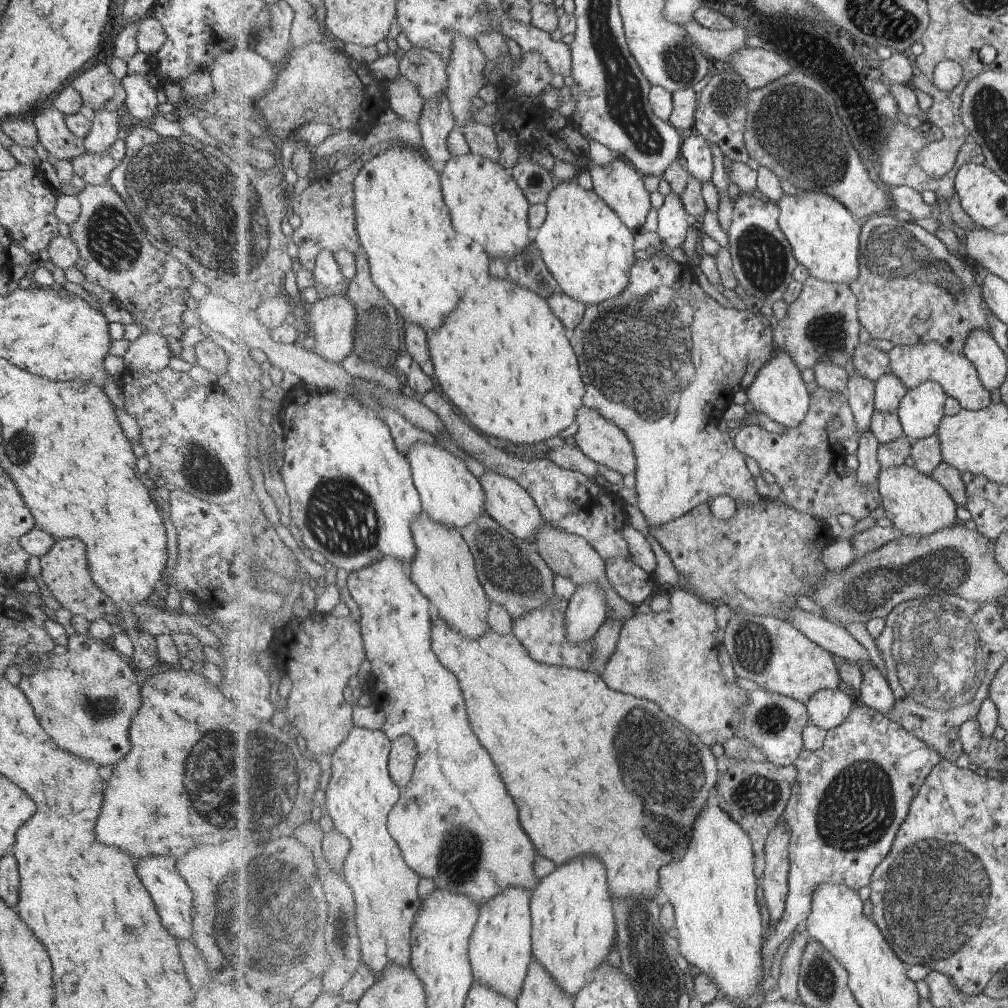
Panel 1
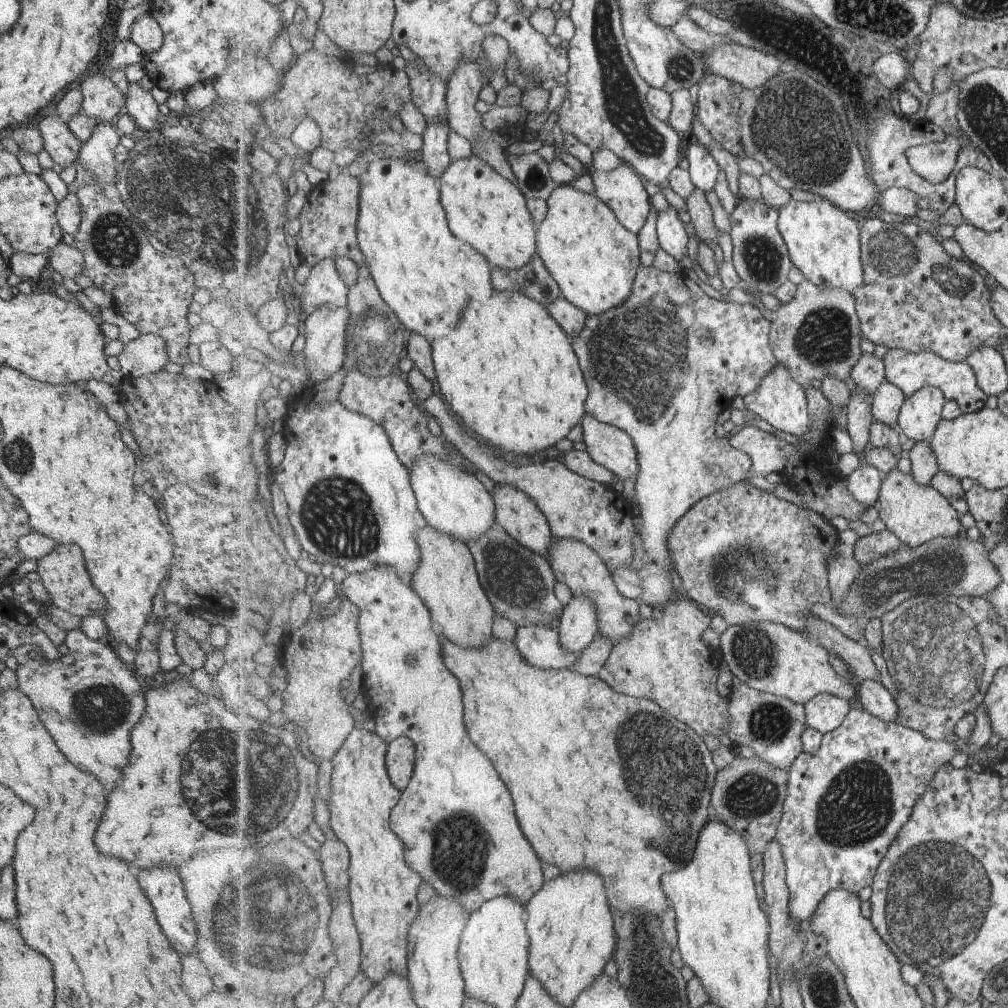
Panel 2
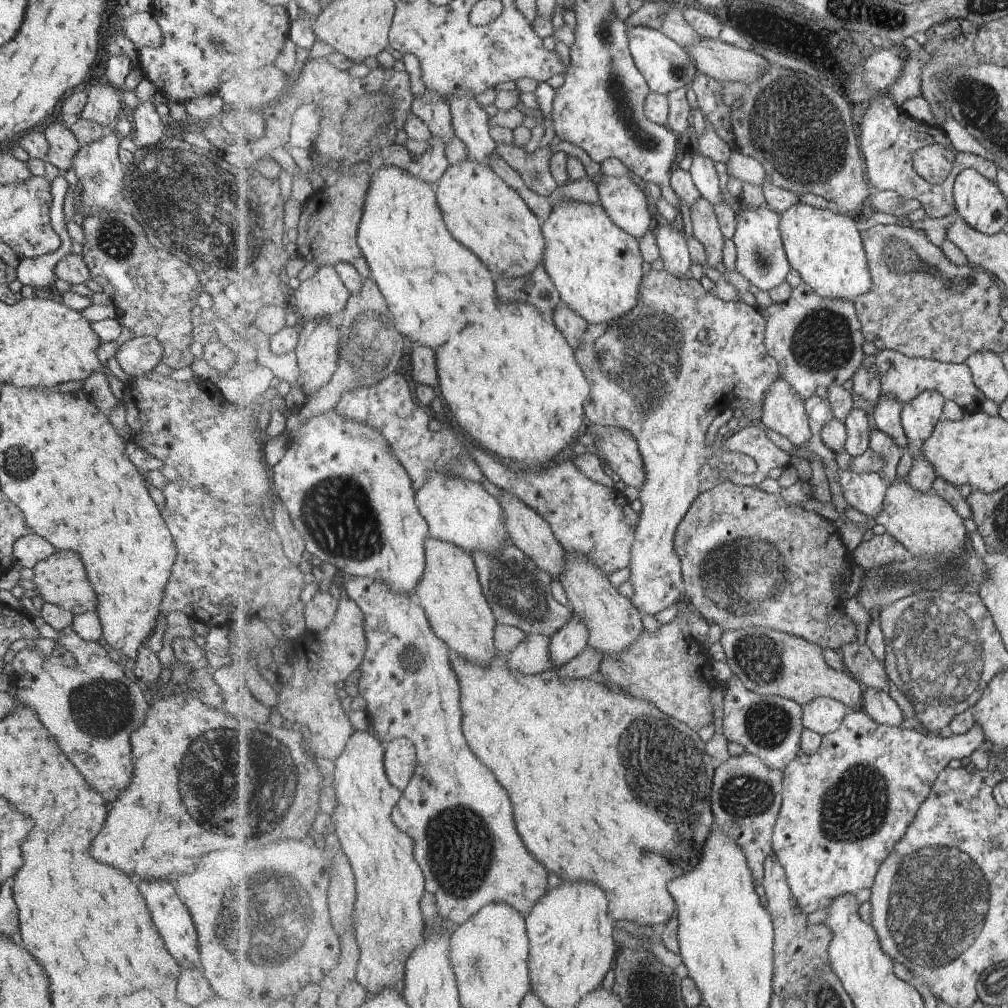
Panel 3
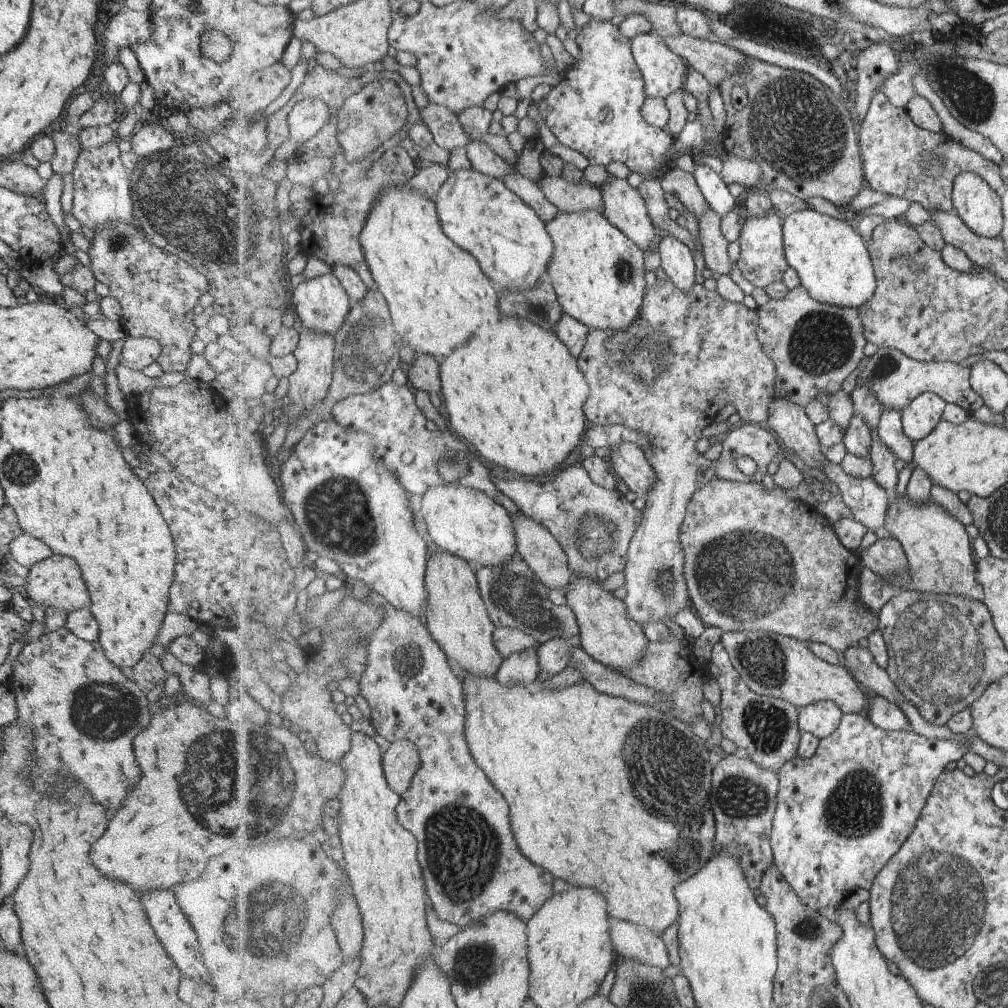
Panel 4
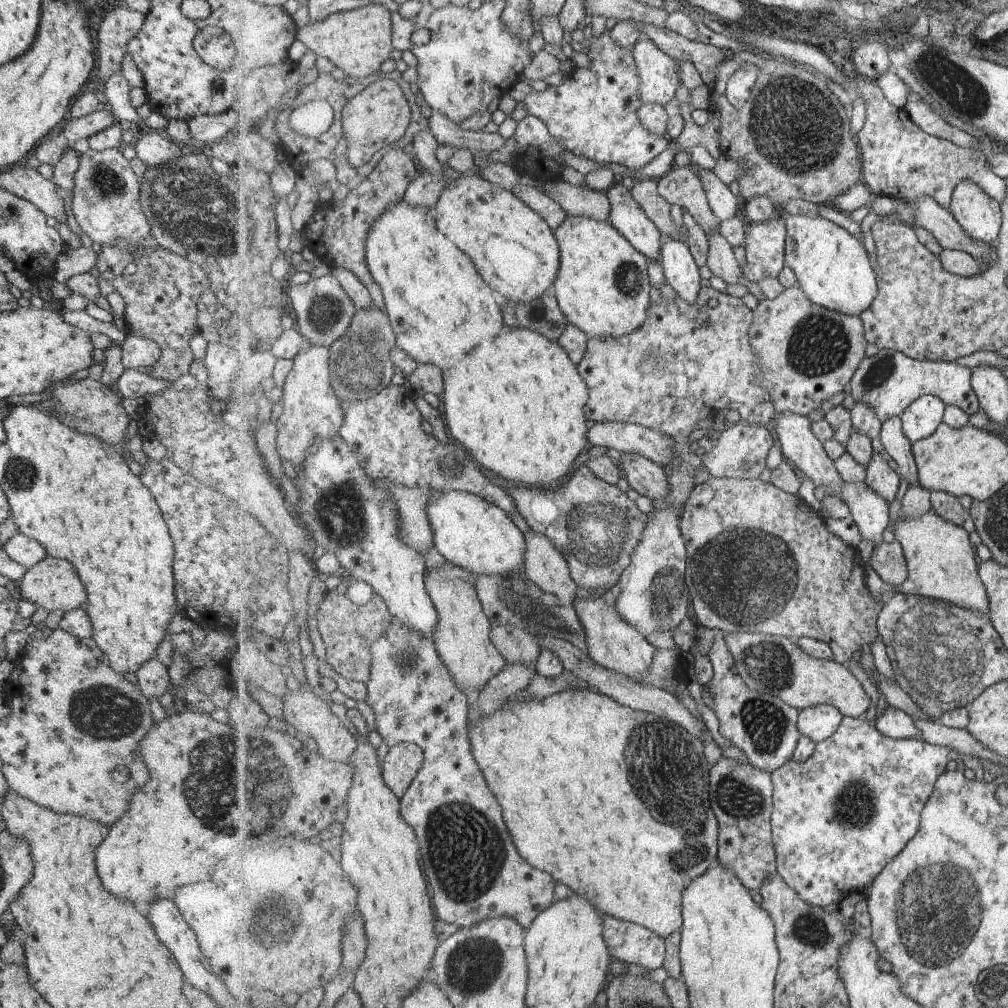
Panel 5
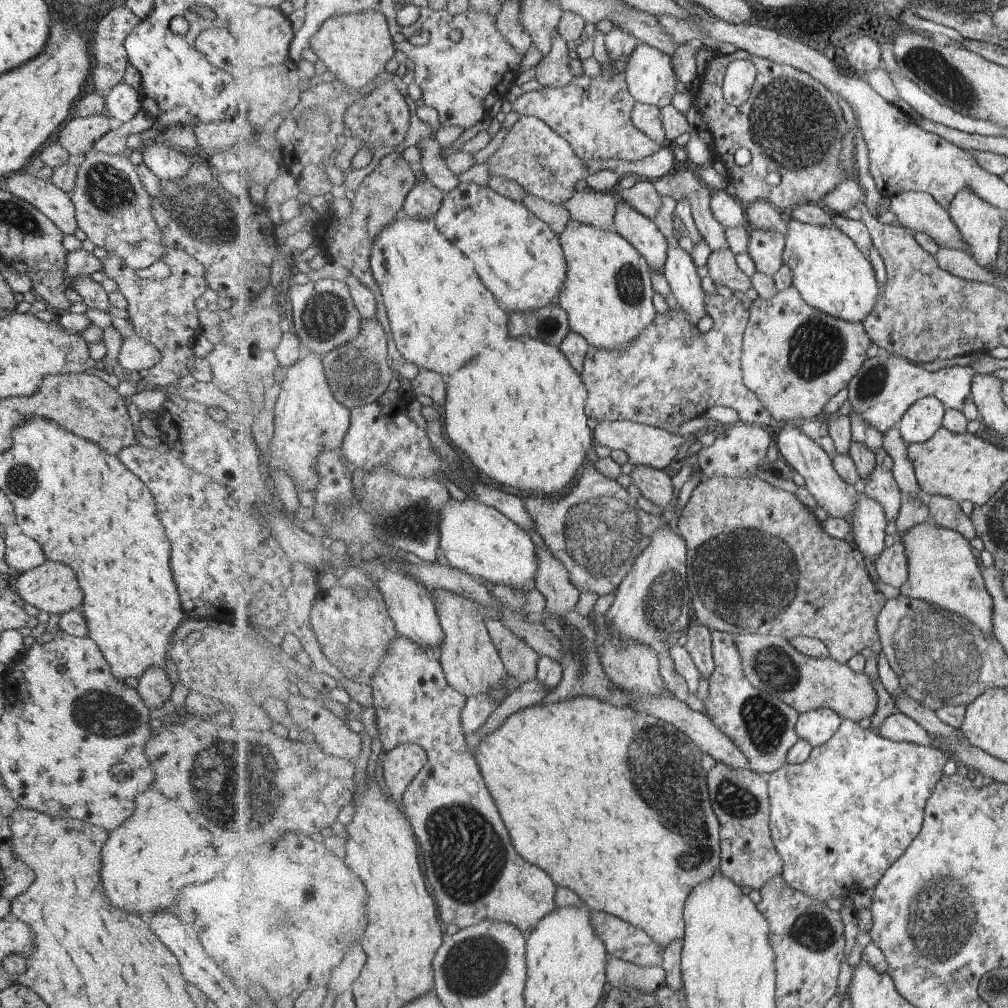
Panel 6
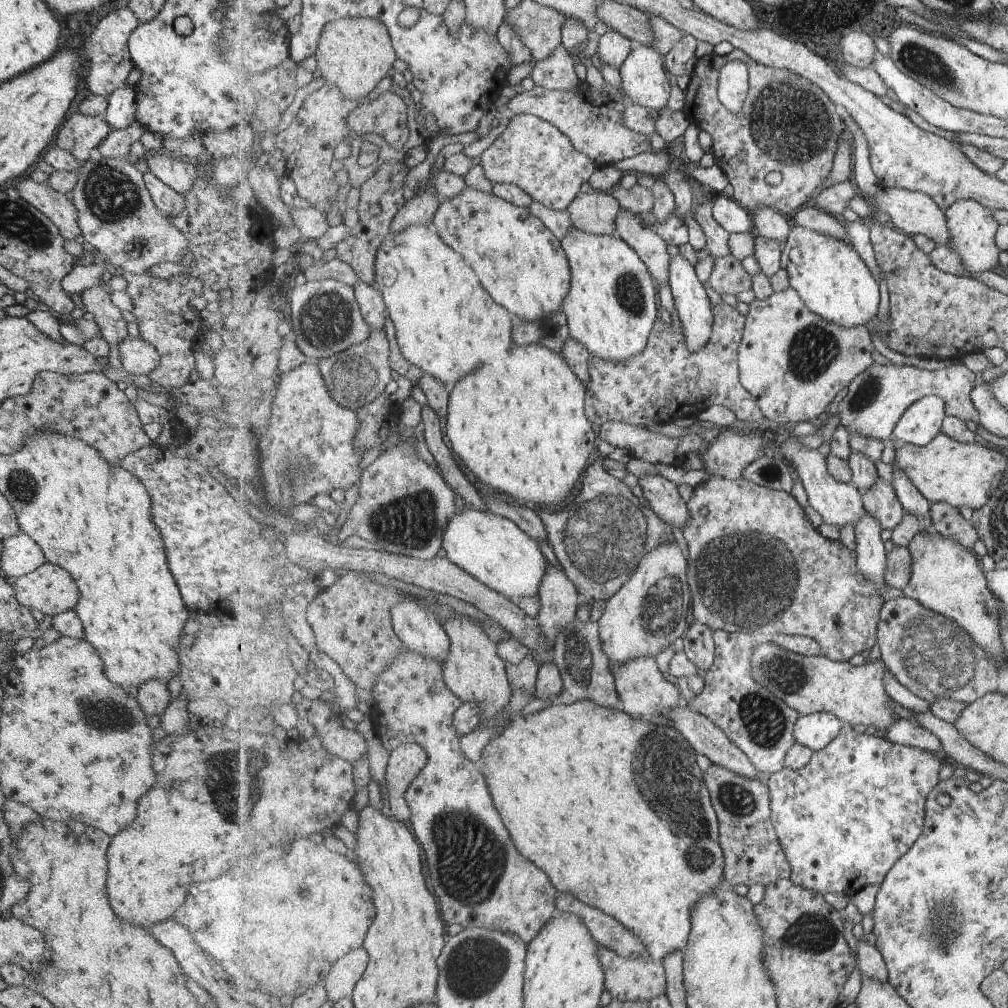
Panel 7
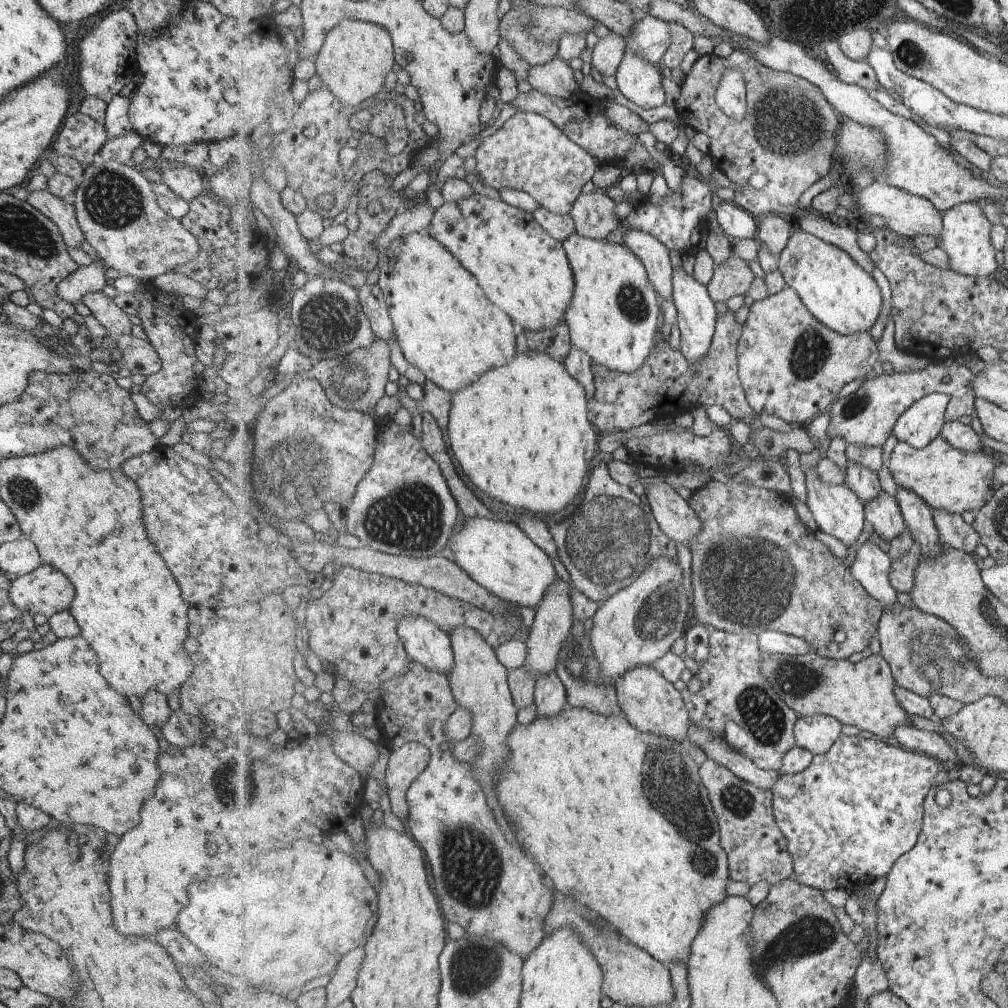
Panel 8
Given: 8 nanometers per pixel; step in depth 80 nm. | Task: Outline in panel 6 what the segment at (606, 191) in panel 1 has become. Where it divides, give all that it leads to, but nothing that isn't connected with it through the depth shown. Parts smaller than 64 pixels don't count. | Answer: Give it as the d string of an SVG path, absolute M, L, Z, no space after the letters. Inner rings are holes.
M616 192L615 196L619 202L615 214L616 232L637 248L653 271L657 271L657 274L663 273L669 252L667 238L651 218L627 204Z

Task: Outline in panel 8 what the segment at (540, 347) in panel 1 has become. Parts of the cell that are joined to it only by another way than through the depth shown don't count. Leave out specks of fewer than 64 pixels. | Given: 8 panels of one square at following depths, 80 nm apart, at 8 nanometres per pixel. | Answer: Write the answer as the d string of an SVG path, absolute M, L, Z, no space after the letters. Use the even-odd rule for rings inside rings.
M521 352L511 362L507 362L501 368L493 368L493 372L487 372L481 380L473 382L469 388L457 392L453 396L453 410L451 410L451 422L449 422L449 440L457 462L461 465L463 472L485 496L505 502L515 509L516 512L527 512L547 518L565 510L571 502L575 502L575 496L585 486L585 476L591 468L591 458L597 452L597 432L593 430L594 424L589 420L588 400L585 387L576 378L567 372L563 361L555 360L548 352Z

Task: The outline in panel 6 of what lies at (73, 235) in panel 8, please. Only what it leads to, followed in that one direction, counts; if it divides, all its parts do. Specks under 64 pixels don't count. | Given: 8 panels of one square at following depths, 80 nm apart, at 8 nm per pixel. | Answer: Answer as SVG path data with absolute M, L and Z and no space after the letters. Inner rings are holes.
M13 172L4 178L9 193L37 208L63 235L73 236L77 229L74 204L68 193L49 181L26 172Z

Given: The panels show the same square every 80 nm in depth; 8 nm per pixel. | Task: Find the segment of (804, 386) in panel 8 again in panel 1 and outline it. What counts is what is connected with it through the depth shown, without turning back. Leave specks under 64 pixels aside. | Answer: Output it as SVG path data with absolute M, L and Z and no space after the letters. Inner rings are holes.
M810 276L804 282L801 296L787 306L787 314L781 319L774 329L774 342L779 348L789 353L801 370L812 368L816 370L816 364L821 361L831 361L844 367L847 362L853 362L856 348L859 346L859 332L861 321L856 292L847 283L830 283Z

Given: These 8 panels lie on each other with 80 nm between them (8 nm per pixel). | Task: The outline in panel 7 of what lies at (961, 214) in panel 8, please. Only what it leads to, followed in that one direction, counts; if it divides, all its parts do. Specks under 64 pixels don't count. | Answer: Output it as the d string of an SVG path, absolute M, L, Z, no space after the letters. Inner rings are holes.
M961 199L946 210L946 216L949 228L952 230L952 242L949 246L955 247L960 252L964 265L970 273L987 272L999 265L1001 250L995 242L999 224L993 216L993 209L975 199Z

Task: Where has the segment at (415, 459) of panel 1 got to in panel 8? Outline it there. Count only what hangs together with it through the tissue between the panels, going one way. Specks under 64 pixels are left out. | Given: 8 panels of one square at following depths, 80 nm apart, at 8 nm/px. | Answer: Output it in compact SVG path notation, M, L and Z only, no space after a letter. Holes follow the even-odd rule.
M482 516L465 518L464 524L461 526L457 524L455 531L452 532L448 547L451 548L457 564L461 565L481 586L496 594L503 603L532 606L536 610L543 603L552 584L559 579L557 570L555 570L551 558L547 556L548 554L536 542L533 542L519 525L512 521L500 521L498 518Z

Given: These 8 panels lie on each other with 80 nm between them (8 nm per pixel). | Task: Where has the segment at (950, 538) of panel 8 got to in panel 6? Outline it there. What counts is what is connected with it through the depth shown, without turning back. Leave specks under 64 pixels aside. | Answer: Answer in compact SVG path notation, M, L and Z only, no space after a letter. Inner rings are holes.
M932 496L929 501L930 520L941 528L949 528L955 532L961 532L961 535L969 540L977 538L977 530L971 517L965 514L961 504L953 498L945 496Z

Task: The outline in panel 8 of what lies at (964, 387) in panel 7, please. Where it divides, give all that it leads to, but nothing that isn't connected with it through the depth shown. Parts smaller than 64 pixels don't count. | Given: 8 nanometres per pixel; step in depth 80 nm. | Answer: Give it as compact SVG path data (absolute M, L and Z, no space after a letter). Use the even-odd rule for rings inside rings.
M932 362L925 367L924 369L916 369L916 370L906 370L904 372L895 372L892 371L891 374L889 372L887 373L881 373L880 375L876 375L873 378L869 378L864 380L863 384L851 395L847 397L843 397L842 399L837 399L836 402L831 406L829 412L830 412L830 422L829 427L827 428L827 436L833 440L837 437L843 437L845 440L847 440L848 444L856 444L856 445L865 445L870 447L881 447L885 442L887 442L887 438L891 436L891 434L894 434L894 428L896 427L897 421L900 419L900 416L904 414L904 412L907 412L909 410L909 407L912 407L913 404L915 404L919 399L922 399L924 396L930 395L931 393L943 393L950 396L950 404L948 405L948 409L946 410L946 420L947 421L954 421L954 420L961 420L963 416L976 416L977 417L977 411L976 411L976 397L977 394L975 392L975 389L973 388L972 382L973 379L976 377L973 372L967 366L962 364L956 364L951 363L947 365L945 362Z

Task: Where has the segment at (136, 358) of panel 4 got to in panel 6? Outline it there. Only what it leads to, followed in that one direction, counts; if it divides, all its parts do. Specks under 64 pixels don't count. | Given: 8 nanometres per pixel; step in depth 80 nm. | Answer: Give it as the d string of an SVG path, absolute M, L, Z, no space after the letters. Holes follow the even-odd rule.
M136 335L124 338L117 354L117 364L134 374L153 367L159 360L159 352L146 339Z

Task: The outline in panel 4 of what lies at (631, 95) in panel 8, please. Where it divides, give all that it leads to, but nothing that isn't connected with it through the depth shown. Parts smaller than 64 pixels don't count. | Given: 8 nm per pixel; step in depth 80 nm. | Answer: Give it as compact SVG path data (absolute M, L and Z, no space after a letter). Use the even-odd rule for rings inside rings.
M657 32L635 36L632 54L644 77L647 98L666 100L684 89L690 66L677 56Z

